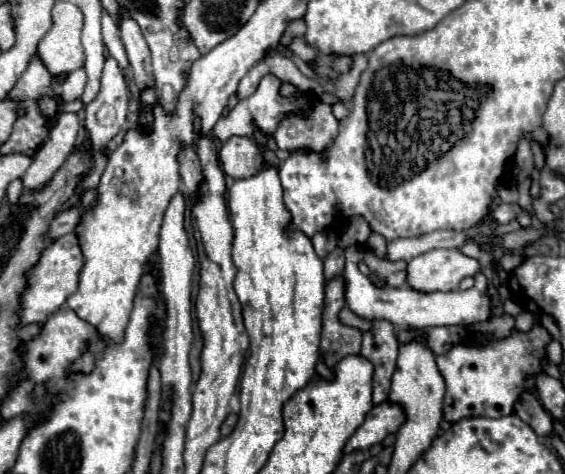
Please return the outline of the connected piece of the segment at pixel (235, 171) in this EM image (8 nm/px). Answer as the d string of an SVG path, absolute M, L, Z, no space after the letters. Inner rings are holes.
M233 137L225 141L219 151L219 165L223 173L233 179L245 179L249 175L255 175L263 161L279 165L279 159L273 151L261 151L257 143L253 143L253 139L249 137Z

